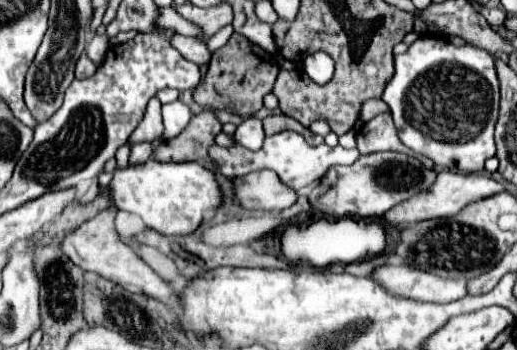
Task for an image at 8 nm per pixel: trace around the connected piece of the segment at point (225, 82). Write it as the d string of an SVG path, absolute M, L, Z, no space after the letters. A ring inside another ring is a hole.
M232 33L228 43L212 53L210 67L208 67L204 79L194 89L192 97L200 107L208 107L208 109L232 107L234 113L250 117L262 107L264 95L272 91L278 71L280 71L280 67L278 67L274 55L270 55L268 51L250 43L240 33Z

